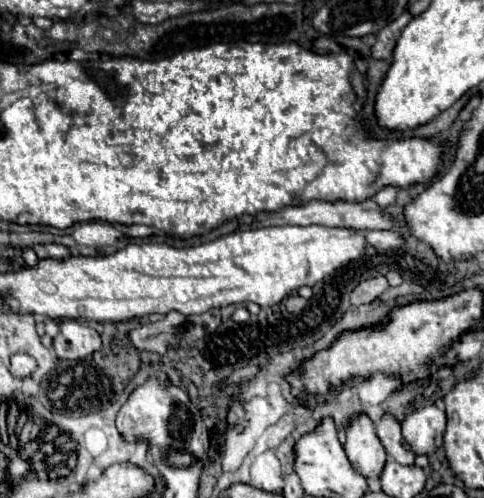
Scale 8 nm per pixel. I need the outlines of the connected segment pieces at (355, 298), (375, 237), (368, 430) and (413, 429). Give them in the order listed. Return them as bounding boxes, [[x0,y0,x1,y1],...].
[[350,276,388,306],[364,230,404,250],[346,414,386,478],[402,406,446,456]]

